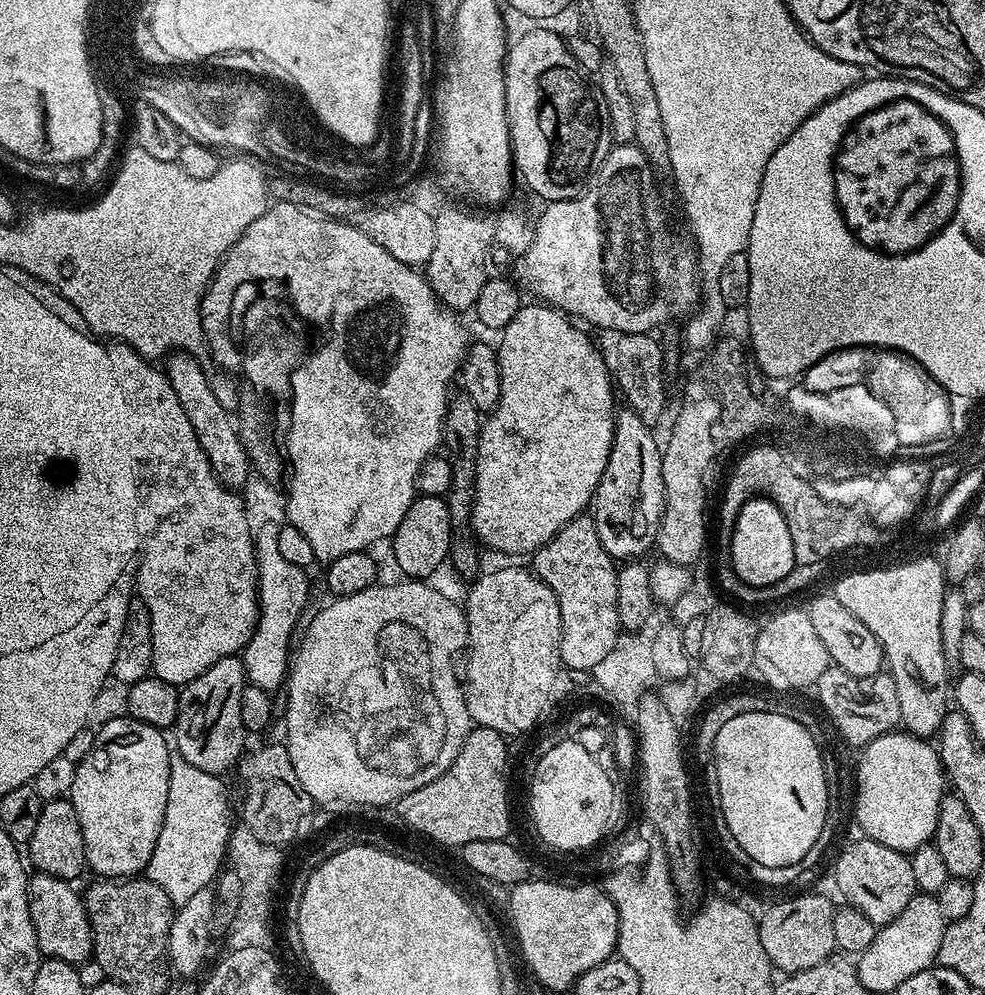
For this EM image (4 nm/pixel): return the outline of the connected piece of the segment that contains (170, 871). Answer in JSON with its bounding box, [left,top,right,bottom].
[146,754,230,905]

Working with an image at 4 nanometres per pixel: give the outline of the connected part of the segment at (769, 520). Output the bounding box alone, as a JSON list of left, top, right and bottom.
[730,498,797,588]

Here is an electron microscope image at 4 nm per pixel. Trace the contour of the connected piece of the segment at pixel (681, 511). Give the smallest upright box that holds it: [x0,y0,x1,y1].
[657,395,716,567]

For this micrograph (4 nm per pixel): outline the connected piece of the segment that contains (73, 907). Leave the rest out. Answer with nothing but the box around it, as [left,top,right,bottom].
[28,874,93,966]

